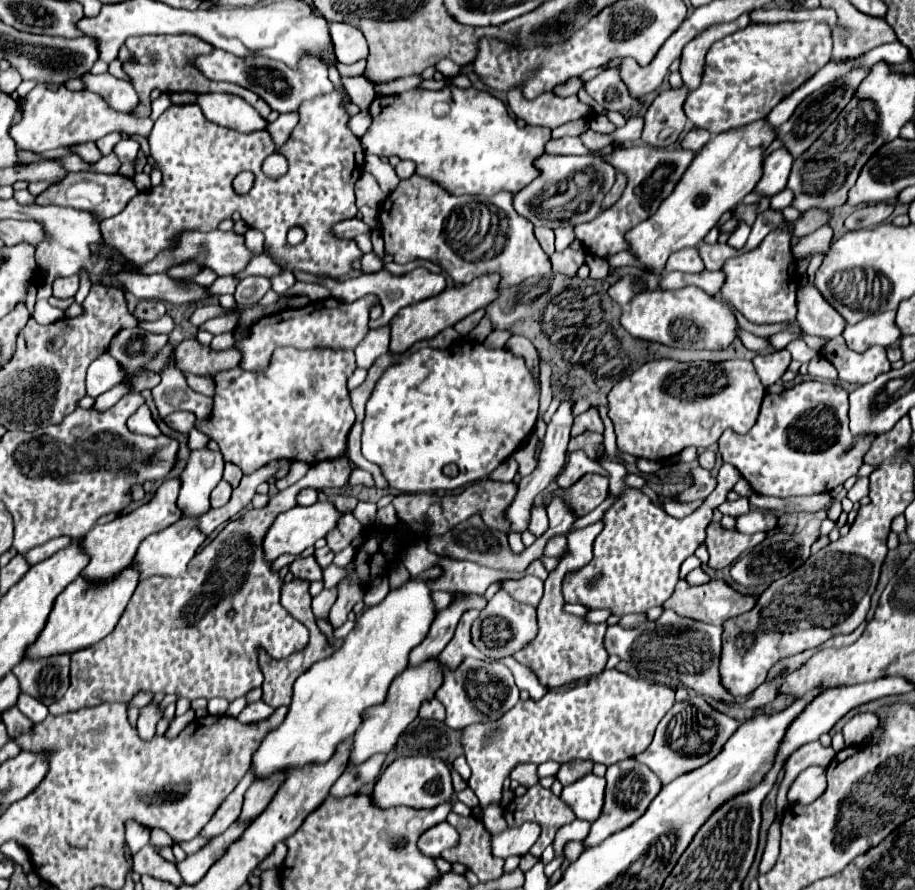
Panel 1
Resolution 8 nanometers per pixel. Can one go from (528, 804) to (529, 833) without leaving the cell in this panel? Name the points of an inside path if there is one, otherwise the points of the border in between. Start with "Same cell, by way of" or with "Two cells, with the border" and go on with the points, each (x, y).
Two cells, with the border (508, 827), (518, 827), (528, 822), (533, 822), (540, 825), (540, 837), (538, 838), (538, 841), (533, 845), (533, 848), (530, 852)

